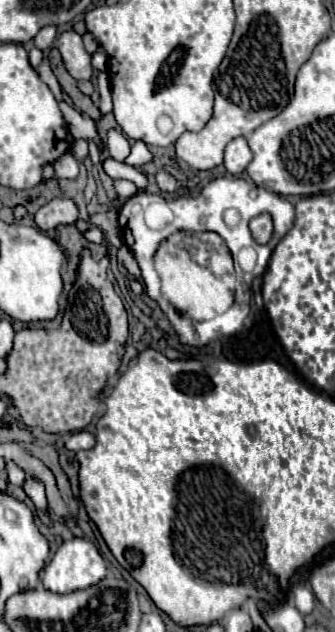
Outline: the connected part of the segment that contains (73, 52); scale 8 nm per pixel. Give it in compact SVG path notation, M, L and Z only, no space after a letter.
M66 30L58 36L56 42L64 66L70 72L74 80L90 80L92 78L92 64L90 64L90 54L82 46L82 36L76 34L74 30Z

